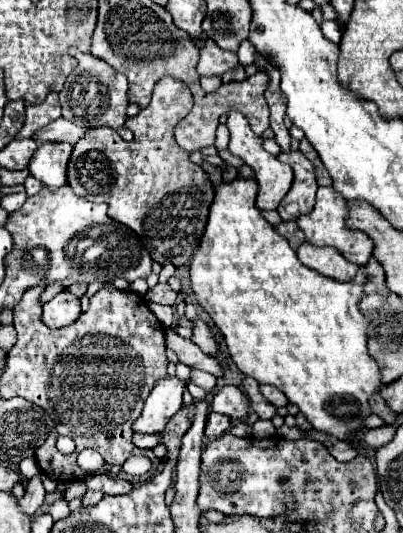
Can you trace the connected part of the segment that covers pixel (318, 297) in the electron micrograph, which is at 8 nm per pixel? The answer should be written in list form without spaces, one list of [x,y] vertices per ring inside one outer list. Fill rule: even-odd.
[[[236,177],[234,181],[220,183],[216,187],[214,201],[210,205],[210,215],[208,215],[206,231],[204,231],[202,241],[200,241],[200,247],[198,247],[198,251],[196,251],[196,255],[192,257],[192,263],[190,263],[190,283],[192,283],[194,297],[200,303],[200,307],[212,317],[212,321],[216,323],[216,327],[222,331],[224,341],[228,345],[228,353],[230,353],[232,361],[238,365],[238,369],[244,375],[254,377],[258,383],[266,383],[266,385],[278,387],[288,397],[288,401],[294,403],[306,415],[306,419],[312,423],[312,427],[318,429],[318,431],[324,431],[324,433],[334,435],[338,439],[346,439],[346,435],[350,435],[354,431],[356,433],[362,433],[364,431],[362,421],[364,421],[366,415],[370,415],[368,397],[374,391],[378,391],[380,385],[382,385],[380,383],[380,369],[378,369],[376,361],[366,351],[368,321],[364,319],[364,315],[358,309],[358,301],[364,295],[364,289],[358,283],[340,283],[340,281],[334,281],[334,279],[328,279],[328,277],[320,277],[312,269],[304,267],[298,261],[296,251],[288,245],[288,241],[282,235],[278,235],[276,229],[262,217],[260,209],[256,207],[256,191],[258,191],[256,181],[254,179],[244,179],[244,177]]]

